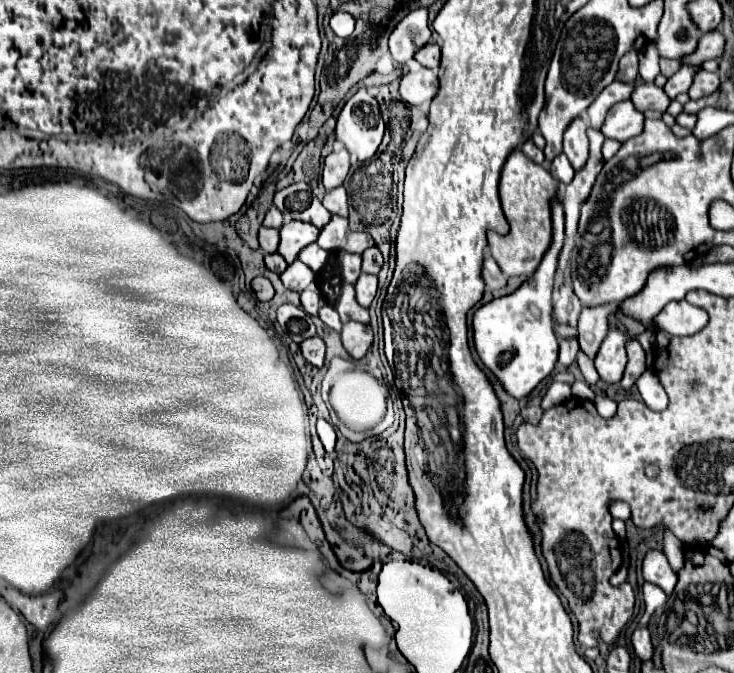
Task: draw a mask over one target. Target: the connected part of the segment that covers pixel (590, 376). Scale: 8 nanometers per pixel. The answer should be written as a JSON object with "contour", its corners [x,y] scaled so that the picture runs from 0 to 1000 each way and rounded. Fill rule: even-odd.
{"contour":[[[789,517],[789,526],[786,526],[786,538],[789,538],[789,550],[792,550],[797,568],[800,568],[802,574],[808,574],[808,571],[816,565],[816,556],[813,556],[813,550],[811,550],[811,544],[808,544],[808,535],[800,532],[792,517]]]}

